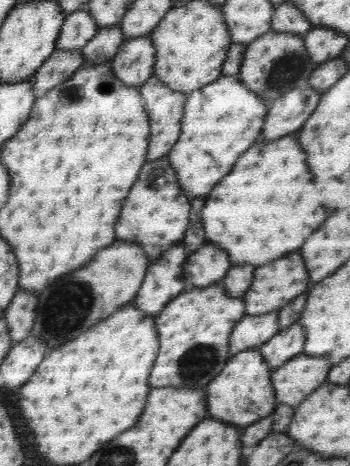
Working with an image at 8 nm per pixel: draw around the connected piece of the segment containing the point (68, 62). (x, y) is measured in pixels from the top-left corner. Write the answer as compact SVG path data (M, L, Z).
M54 50L54 52L42 62L39 70L32 77L32 90L35 98L44 96L46 92L52 90L54 86L66 82L76 73L78 68L84 64L81 52L64 52L64 50Z

